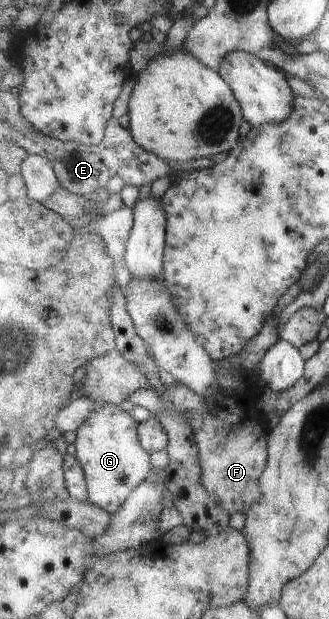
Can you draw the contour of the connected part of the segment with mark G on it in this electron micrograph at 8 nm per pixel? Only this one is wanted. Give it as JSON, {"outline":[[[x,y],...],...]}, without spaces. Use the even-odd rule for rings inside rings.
{"outline":[[[108,403],[106,406],[100,406],[90,416],[90,420],[78,430],[76,455],[84,466],[90,500],[112,515],[128,502],[134,490],[153,476],[151,454],[142,446],[139,428],[140,423],[129,410],[120,410],[118,406]]]}

